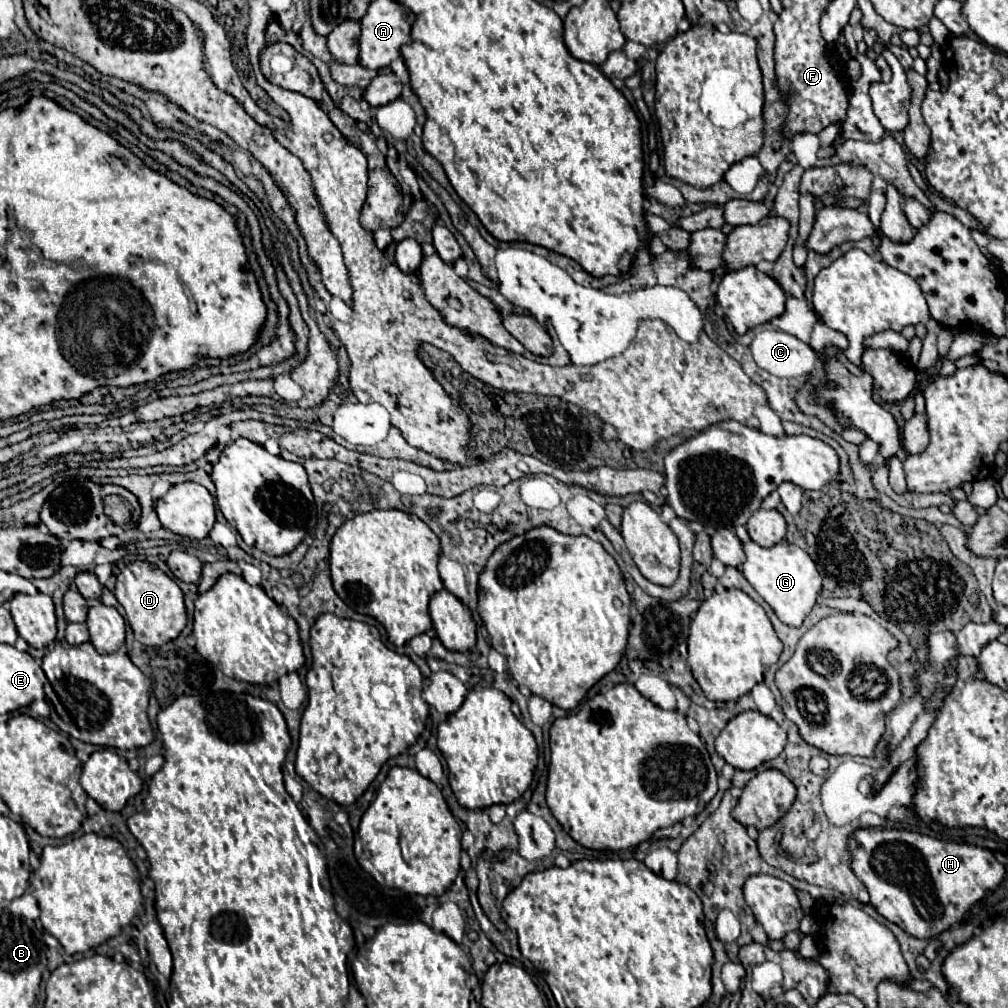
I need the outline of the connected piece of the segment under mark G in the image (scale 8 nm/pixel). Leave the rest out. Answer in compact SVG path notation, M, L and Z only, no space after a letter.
M750 541L744 545L744 553L746 553L746 561L742 563L740 571L748 579L748 583L774 609L774 613L782 623L800 627L804 617L816 605L816 597L822 589L822 577L810 555L796 545L790 545L788 541L782 541L768 549Z

